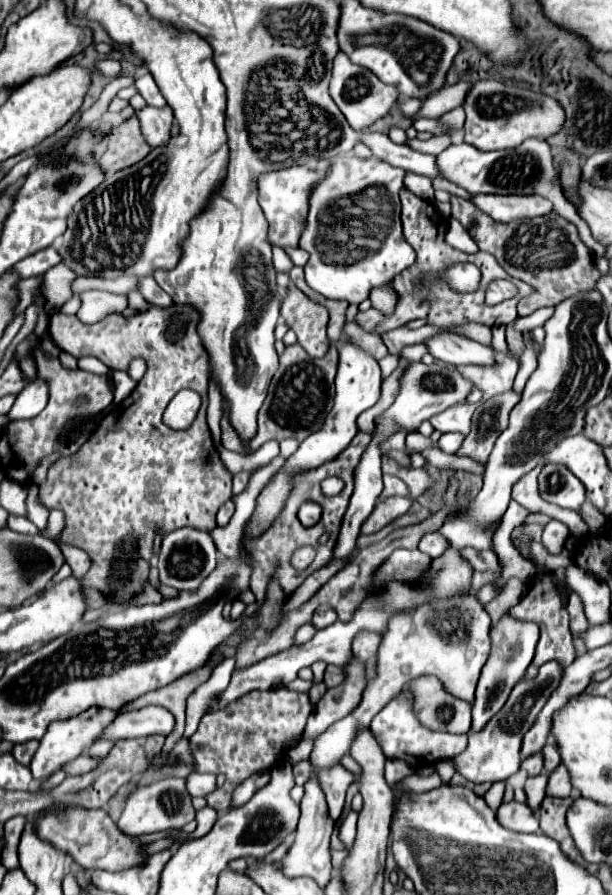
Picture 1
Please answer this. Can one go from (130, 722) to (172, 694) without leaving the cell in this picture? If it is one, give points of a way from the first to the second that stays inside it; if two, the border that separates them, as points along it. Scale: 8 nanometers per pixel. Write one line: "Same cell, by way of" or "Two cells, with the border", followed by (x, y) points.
Two cells, with the border (120, 714), (130, 713), (149, 705), (163, 706), (175, 718), (175, 726), (171, 734), (166, 736)

